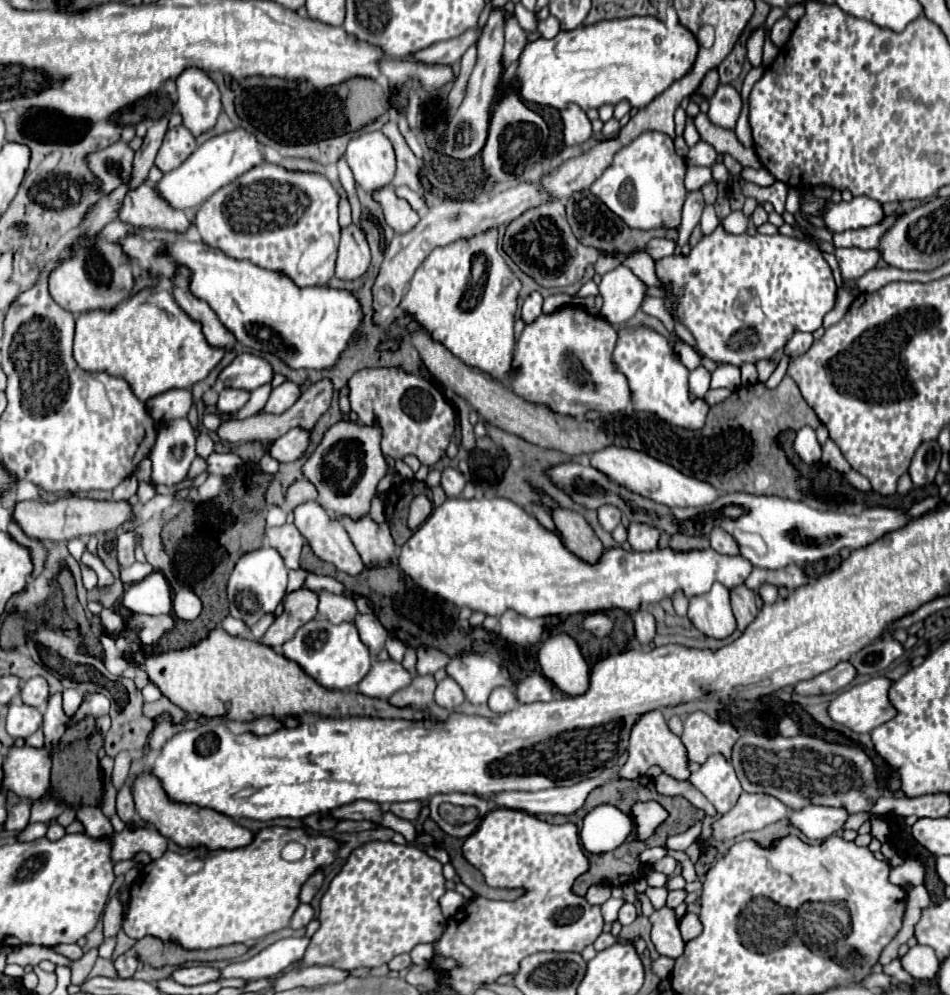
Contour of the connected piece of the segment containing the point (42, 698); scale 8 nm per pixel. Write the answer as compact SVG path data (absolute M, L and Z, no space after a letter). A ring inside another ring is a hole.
M31 677L21 687L21 701L27 705L33 705L37 709L43 709L49 699L49 685L43 677Z

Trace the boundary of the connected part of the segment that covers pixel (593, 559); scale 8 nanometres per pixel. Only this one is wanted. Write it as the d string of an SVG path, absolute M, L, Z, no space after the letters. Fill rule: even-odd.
M545 497L545 503L553 507L553 521L563 535L565 547L573 555L577 555L581 561L595 565L599 561L599 557L603 555L603 545L595 537L595 533L587 525L587 521L575 511L561 509L561 507L553 505L551 499L547 499L547 497Z

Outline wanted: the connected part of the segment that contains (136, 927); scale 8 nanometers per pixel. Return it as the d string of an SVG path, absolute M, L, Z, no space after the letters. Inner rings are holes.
M267 827L243 849L167 851L157 861L145 865L133 881L123 915L123 931L135 941L151 935L161 941L173 941L183 949L257 941L289 925L299 905L301 885L317 867L331 865L337 849L339 843L331 837L309 837L303 829ZM289 841L299 841L305 847L301 861L287 863L281 859L281 849Z

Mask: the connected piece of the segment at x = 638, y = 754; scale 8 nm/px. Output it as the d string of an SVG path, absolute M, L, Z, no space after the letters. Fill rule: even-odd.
M655 709L653 713L645 713L645 717L641 717L637 721L637 725L633 727L631 733L631 741L629 741L629 755L627 755L627 763L623 765L623 769L619 771L619 777L625 779L635 779L637 775L647 773L649 767L661 767L661 771L677 781L689 781L689 759L687 759L687 749L683 747L681 739L669 731L663 715L659 709Z

